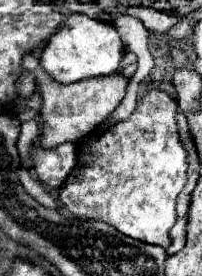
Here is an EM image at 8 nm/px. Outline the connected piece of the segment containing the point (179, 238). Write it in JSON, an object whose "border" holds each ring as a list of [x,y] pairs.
{"border":[[[180,217],[180,219],[176,221],[176,225],[170,229],[170,239],[172,239],[172,245],[166,247],[166,253],[168,253],[168,255],[174,255],[174,253],[178,253],[178,251],[184,247],[184,243],[186,243],[186,217]]]}

